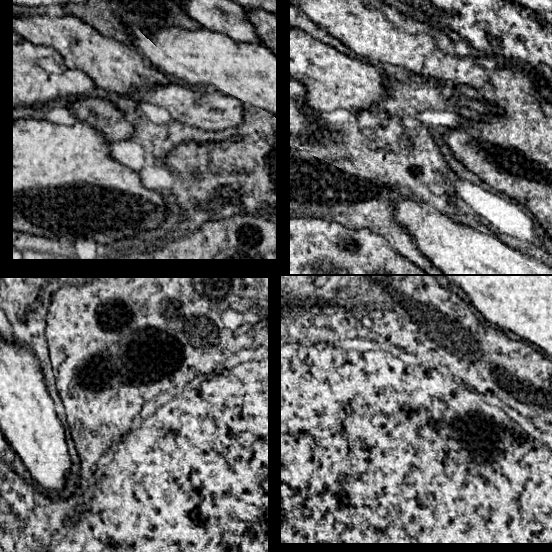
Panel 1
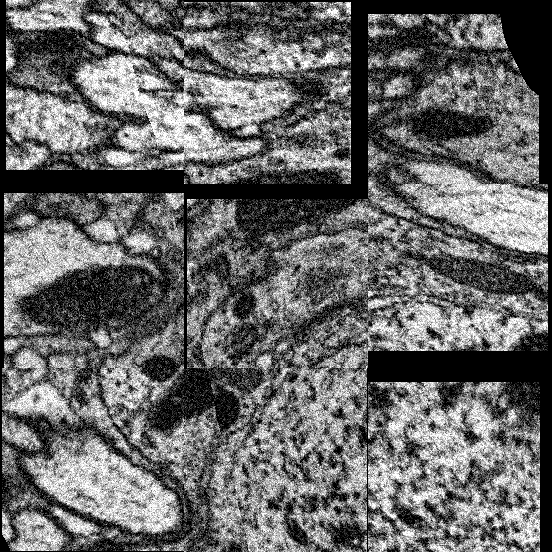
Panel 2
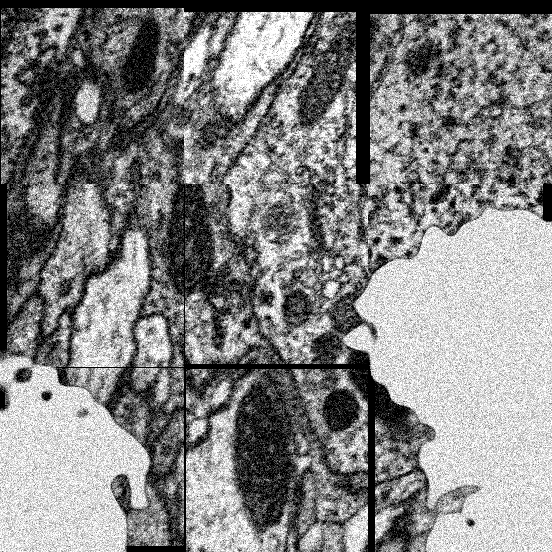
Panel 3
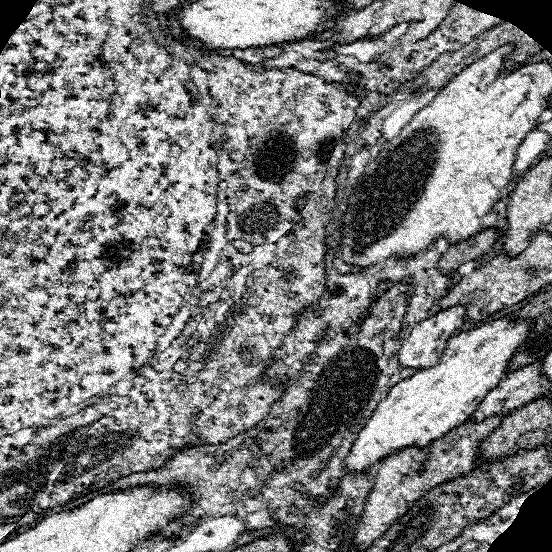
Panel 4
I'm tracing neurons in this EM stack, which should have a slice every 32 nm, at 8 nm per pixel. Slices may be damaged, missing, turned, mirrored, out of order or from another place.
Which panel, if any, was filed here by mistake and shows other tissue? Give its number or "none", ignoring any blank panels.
none

